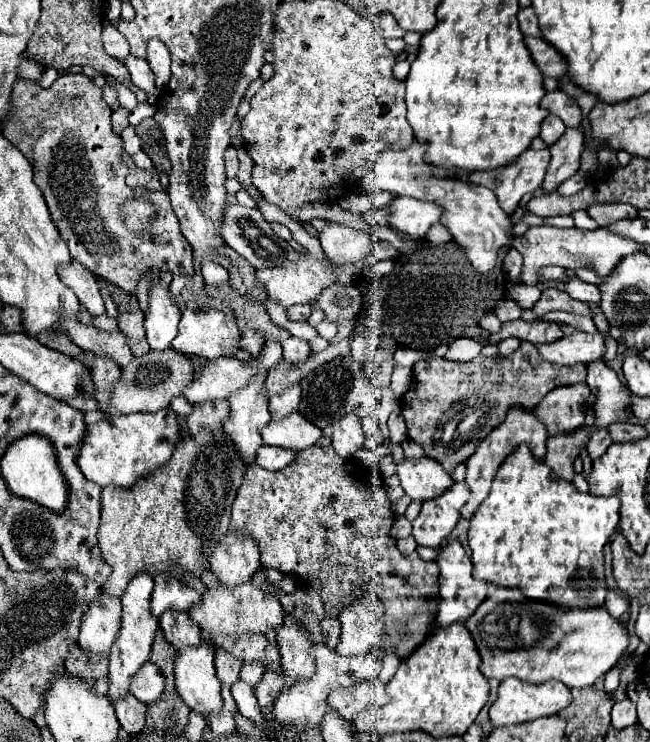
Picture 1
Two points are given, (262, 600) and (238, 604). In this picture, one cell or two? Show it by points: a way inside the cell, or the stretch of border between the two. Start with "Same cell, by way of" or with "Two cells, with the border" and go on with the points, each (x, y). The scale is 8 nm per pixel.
Same cell, by way of (250, 605)

